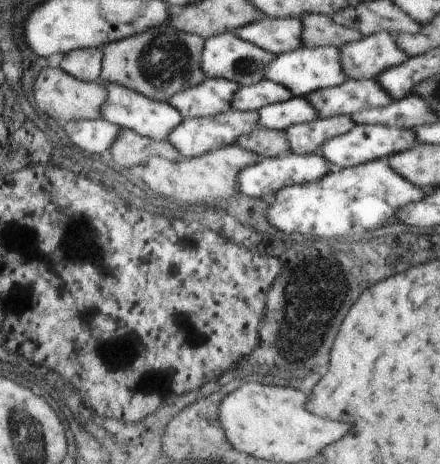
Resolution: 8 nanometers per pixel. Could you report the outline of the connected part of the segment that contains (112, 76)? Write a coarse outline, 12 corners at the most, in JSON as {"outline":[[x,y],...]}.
{"outline":[[169,23],[103,47],[101,81],[168,103],[204,83],[203,36]]}

